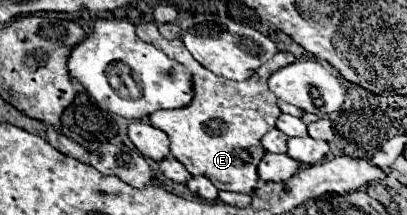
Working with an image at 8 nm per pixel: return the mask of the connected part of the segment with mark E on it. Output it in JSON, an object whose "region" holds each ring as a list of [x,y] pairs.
{"region":[[[143,23],[137,27],[137,37],[153,47],[161,49],[167,57],[185,65],[193,77],[193,99],[187,107],[155,111],[149,115],[153,127],[167,133],[171,141],[173,157],[185,165],[185,169],[193,177],[207,177],[221,191],[237,191],[237,193],[253,193],[259,181],[257,163],[261,161],[265,149],[261,145],[261,137],[275,127],[281,109],[277,105],[277,97],[267,87],[267,79],[281,67],[295,63],[295,55],[287,51],[279,51],[273,59],[261,65],[249,79],[237,83],[229,79],[221,79],[205,69],[201,63],[193,59],[193,55],[185,49],[183,41],[169,41],[159,35],[153,23]]]}

